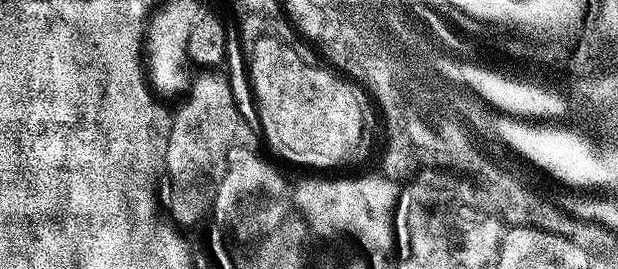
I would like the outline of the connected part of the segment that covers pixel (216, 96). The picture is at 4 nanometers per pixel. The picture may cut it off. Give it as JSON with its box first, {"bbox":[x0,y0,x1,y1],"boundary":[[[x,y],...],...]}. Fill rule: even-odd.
{"bbox":[161,72,240,227],"boundary":[[[199,72],[196,78],[194,75],[186,95],[188,98],[179,107],[174,107],[167,144],[161,155],[166,177],[167,174],[171,177],[171,186],[175,189],[175,203],[171,210],[169,206],[169,214],[180,227],[195,226],[206,210],[208,213],[209,206],[203,203],[205,194],[199,186],[217,164],[225,162],[224,141],[228,138],[235,114],[240,110],[226,76],[217,73],[221,72]]]}

